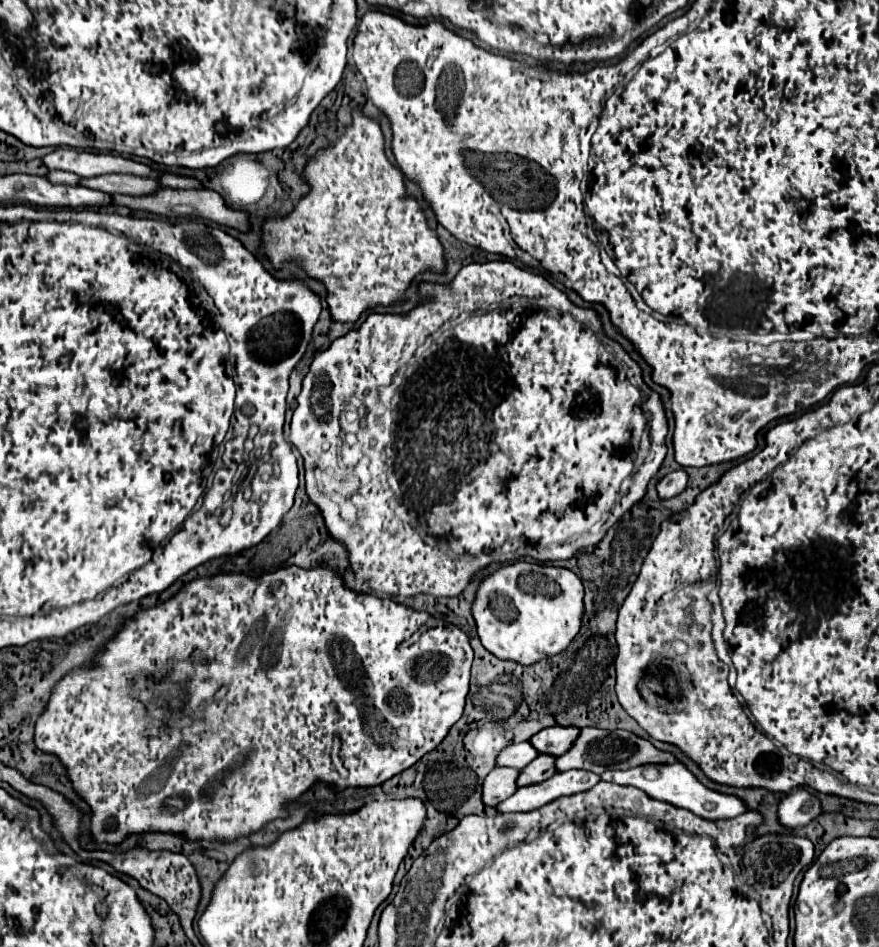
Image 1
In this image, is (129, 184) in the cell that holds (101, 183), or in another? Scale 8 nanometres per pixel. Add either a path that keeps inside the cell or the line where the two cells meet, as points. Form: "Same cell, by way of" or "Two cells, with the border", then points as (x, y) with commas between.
Same cell, by way of (115, 187)

